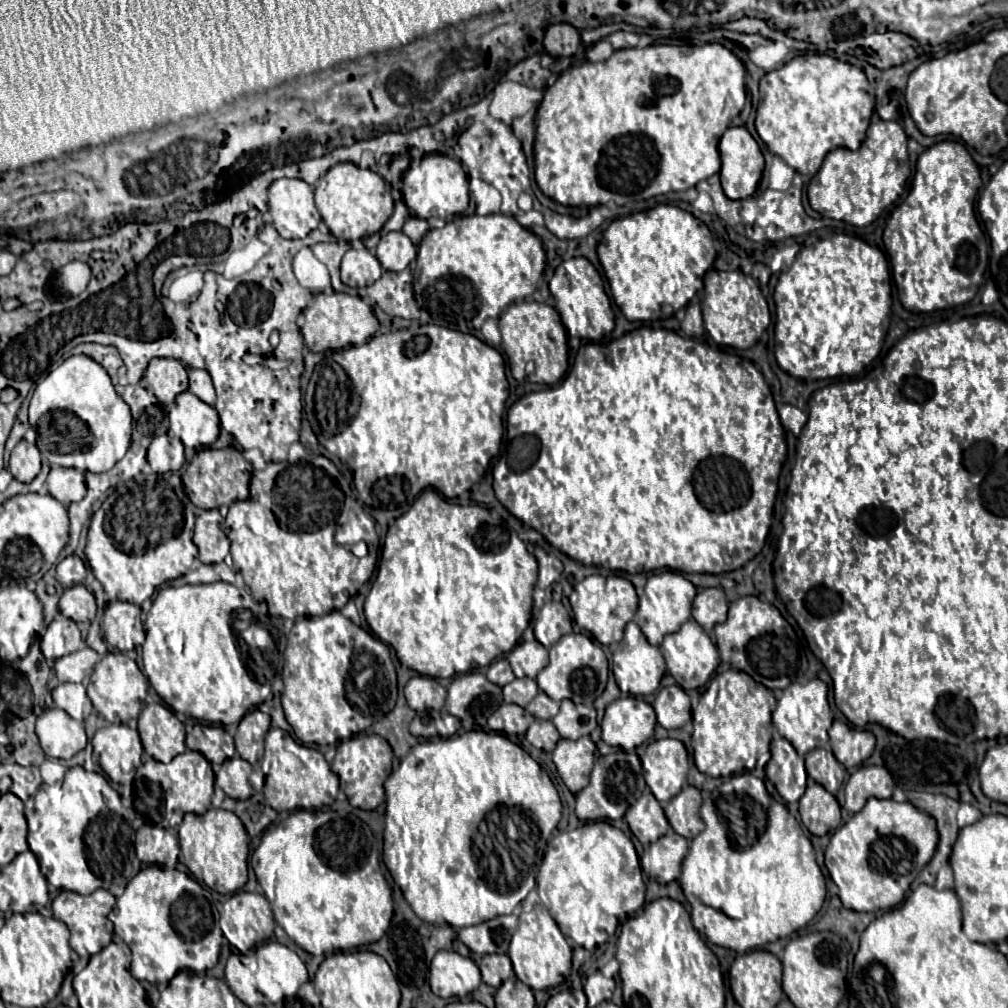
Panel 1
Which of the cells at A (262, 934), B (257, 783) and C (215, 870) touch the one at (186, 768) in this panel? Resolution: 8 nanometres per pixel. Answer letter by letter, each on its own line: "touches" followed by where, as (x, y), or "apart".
A: apart
B: touches (215, 777)
C: touches (193, 813)

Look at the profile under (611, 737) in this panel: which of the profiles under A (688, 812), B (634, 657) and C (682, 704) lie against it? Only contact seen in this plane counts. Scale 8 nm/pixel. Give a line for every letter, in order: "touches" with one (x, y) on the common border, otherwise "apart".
A: apart
B: touches (634, 696)
C: touches (655, 712)

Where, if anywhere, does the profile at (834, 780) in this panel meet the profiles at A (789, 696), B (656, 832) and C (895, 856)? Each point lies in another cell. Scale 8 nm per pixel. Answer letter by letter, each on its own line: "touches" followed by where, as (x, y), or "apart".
A: touches (816, 748)
B: apart
C: apart

